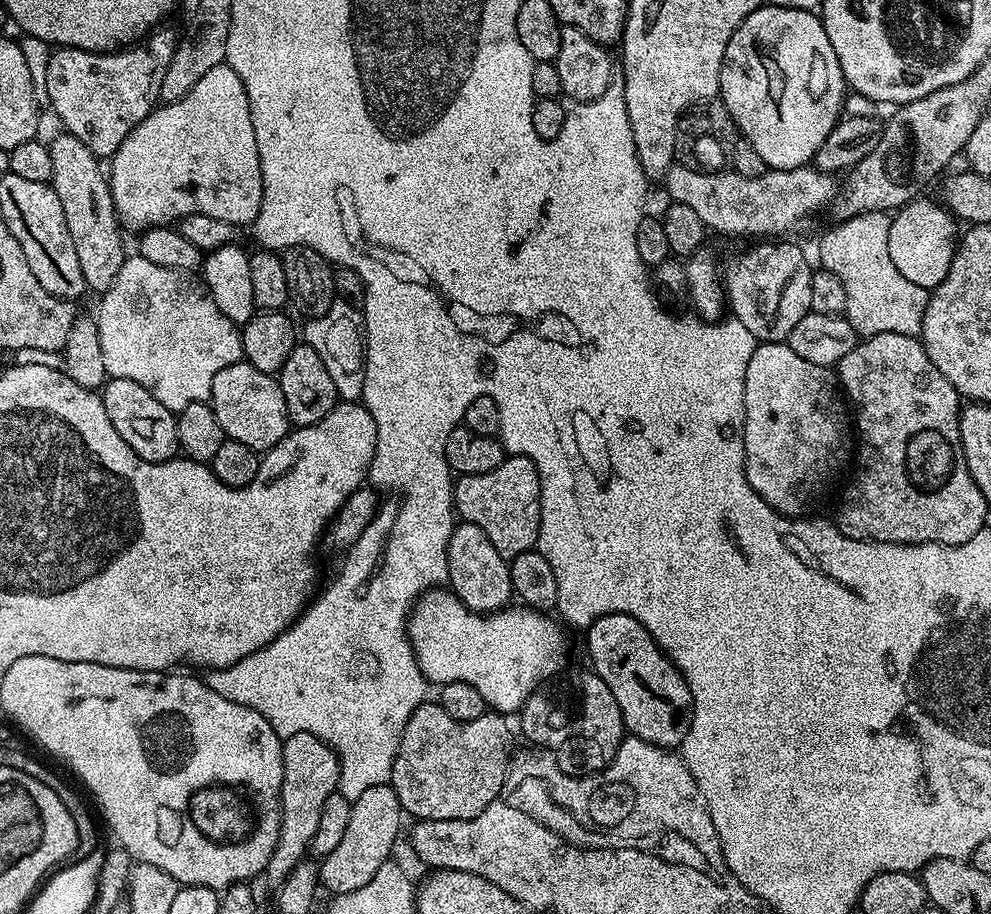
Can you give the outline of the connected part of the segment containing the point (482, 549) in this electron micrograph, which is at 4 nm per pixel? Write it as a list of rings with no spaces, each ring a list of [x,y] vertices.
[[[457,523],[450,534],[448,543],[448,578],[450,590],[466,605],[470,612],[485,614],[497,611],[513,599],[510,582],[509,561],[494,550],[490,538],[473,524]]]

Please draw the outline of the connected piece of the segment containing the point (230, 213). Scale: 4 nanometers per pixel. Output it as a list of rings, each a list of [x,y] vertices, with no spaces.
[[[227,62],[214,66],[214,70],[206,73],[198,81],[198,86],[194,86],[194,90],[190,90],[190,94],[186,94],[181,100],[175,100],[169,104],[161,103],[153,108],[147,118],[138,122],[138,126],[134,126],[134,130],[130,130],[130,134],[126,134],[122,146],[118,146],[118,150],[111,156],[110,164],[112,164],[112,169],[109,167],[106,172],[108,185],[112,191],[116,214],[125,229],[147,230],[157,226],[168,226],[179,221],[180,217],[190,214],[206,214],[210,218],[218,218],[222,222],[230,222],[237,226],[251,225],[262,206],[262,190],[264,189],[262,166],[258,158],[258,142],[254,142],[254,122],[250,118],[250,102],[246,98],[246,86],[242,86],[242,78],[238,78],[238,74],[234,74],[234,70]]]

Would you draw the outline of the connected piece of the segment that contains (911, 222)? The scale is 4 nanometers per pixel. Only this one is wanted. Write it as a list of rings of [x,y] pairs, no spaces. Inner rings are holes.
[[[913,198],[891,217],[890,262],[902,274],[902,278],[929,290],[937,288],[950,270],[952,255],[958,243],[957,221],[943,203],[935,199]],[[936,203],[936,204],[935,204]]]

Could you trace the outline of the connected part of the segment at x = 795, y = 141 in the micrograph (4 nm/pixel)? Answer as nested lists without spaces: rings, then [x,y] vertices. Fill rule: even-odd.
[[[769,3],[756,8],[734,30],[720,67],[720,95],[734,118],[739,135],[762,157],[765,169],[794,170],[811,165],[818,146],[842,119],[846,85],[838,54],[826,38],[824,21],[815,11],[779,8]]]

